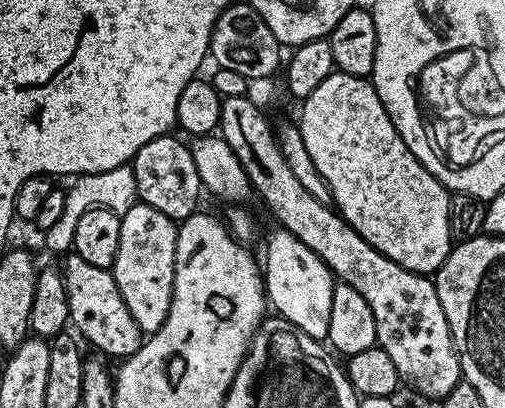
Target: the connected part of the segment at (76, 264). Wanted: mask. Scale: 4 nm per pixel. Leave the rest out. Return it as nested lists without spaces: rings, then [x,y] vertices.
[[[75,253],[66,254],[63,260],[65,260],[63,274],[67,285],[67,305],[72,330],[82,340],[85,338],[95,350],[102,351],[97,352],[102,356],[114,355],[117,361],[124,361],[134,355],[141,348],[143,333],[139,325],[135,325],[131,309],[127,309],[127,301],[123,301],[119,285],[115,285],[112,270],[99,269],[99,265],[90,265]]]

